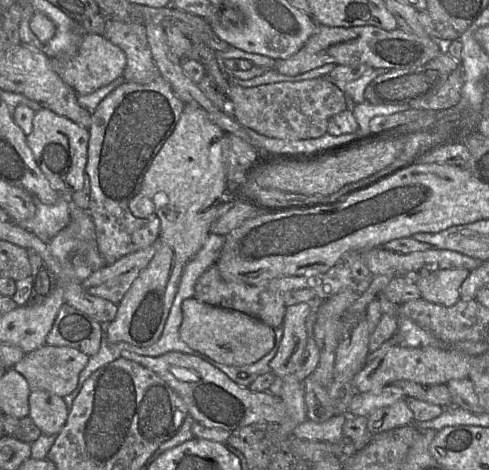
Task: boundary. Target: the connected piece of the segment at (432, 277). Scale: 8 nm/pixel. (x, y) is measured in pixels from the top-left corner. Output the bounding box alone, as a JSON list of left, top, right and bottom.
[417,269,470,307]

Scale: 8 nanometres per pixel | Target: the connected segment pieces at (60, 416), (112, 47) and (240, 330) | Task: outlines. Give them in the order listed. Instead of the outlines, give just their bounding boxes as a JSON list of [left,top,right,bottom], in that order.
[[29,390,68,436],[51,34,127,95],[180,298,275,366]]

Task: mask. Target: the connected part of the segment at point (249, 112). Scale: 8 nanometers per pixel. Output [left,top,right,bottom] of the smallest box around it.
[227,77,347,140]

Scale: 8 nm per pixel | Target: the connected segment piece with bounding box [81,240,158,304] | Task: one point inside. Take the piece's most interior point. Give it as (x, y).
(111, 282)

